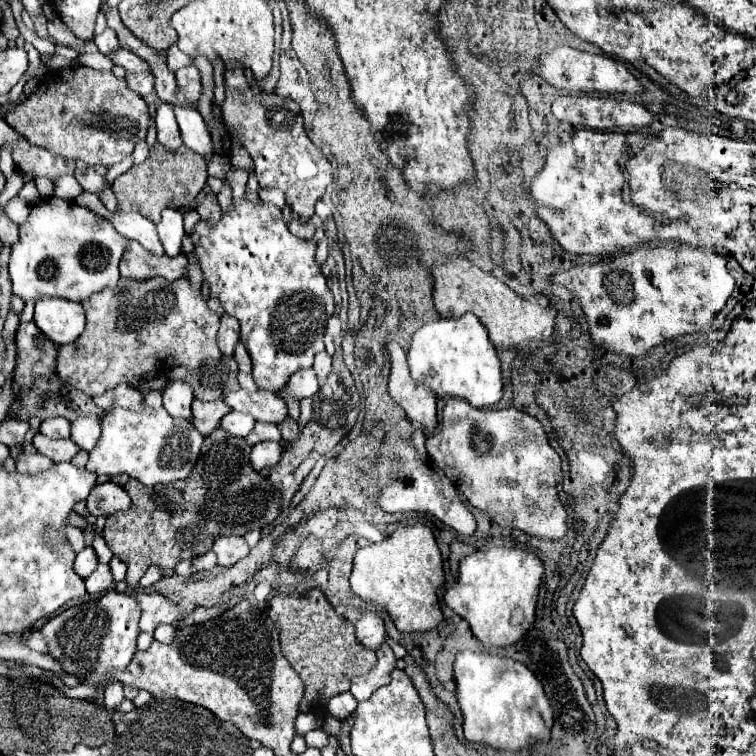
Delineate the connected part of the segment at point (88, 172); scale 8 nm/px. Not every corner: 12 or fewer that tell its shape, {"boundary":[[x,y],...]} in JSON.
{"boundary":[[77,162],[75,178],[83,190],[101,194],[109,186],[105,166]]}

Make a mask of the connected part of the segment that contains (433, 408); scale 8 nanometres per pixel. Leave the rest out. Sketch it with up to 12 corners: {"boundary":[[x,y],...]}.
{"boundary":[[389,342],[391,398],[427,432],[437,428],[437,398],[411,380],[407,356]]}

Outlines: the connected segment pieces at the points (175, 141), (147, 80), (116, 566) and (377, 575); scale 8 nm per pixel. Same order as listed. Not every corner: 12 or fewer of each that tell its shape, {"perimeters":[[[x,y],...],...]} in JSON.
{"perimeters":[[[171,104],[155,114],[157,140],[171,152],[183,146]],[[127,72],[125,80],[133,92],[147,96],[153,92],[151,74]],[[117,556],[109,562],[115,582],[125,578],[127,564]],[[399,526],[357,550],[351,590],[399,632],[441,620],[433,532]]]}

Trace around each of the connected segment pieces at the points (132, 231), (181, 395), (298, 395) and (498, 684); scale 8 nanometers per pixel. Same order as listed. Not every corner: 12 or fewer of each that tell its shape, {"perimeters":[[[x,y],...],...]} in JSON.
{"perimeters":[[[117,210],[111,222],[119,234],[163,256],[155,224],[135,212]],[[171,382],[163,408],[173,418],[191,420],[193,390]],[[299,370],[277,396],[303,400],[317,394],[315,372]],[[461,652],[457,700],[469,742],[517,752],[551,736],[535,674]]]}

